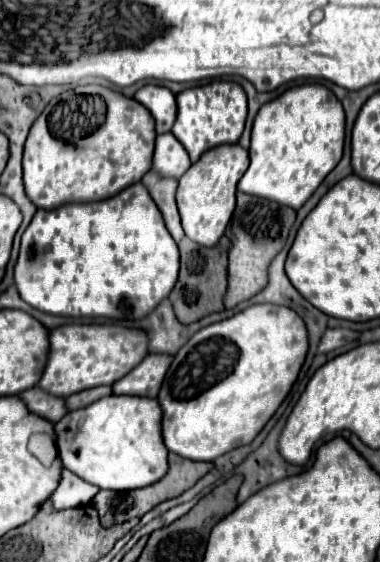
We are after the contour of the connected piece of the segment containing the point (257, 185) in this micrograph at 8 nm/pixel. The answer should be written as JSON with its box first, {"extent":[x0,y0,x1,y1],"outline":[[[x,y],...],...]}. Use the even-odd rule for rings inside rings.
{"extent":[238,84,344,210],"outline":[[[322,84],[288,88],[282,96],[266,102],[252,126],[250,166],[238,190],[258,198],[286,204],[294,210],[314,194],[322,180],[336,168],[344,148],[344,108]]]}

